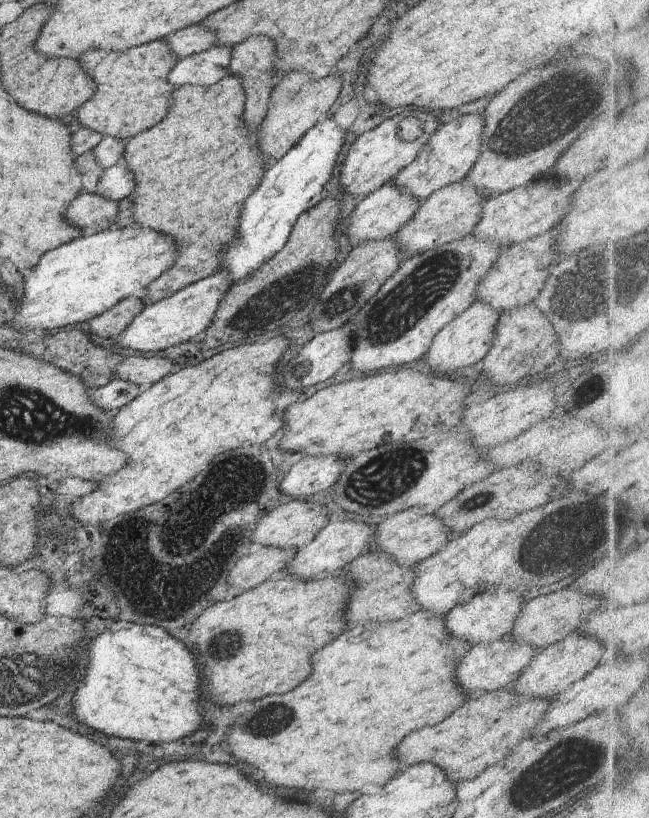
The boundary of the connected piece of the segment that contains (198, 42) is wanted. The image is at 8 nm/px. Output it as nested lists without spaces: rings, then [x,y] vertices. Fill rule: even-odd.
[[[194,24],[168,34],[163,40],[170,46],[170,50],[176,54],[178,60],[181,60],[196,54],[196,52],[208,50],[214,44],[216,38],[214,38],[212,32]]]

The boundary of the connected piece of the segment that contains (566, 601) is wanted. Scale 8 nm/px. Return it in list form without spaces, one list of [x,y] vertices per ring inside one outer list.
[[[566,588],[529,599],[516,618],[510,635],[536,646],[539,650],[556,640],[566,638],[578,624],[584,622],[584,612],[580,612],[580,596],[576,596],[576,592],[578,590]]]

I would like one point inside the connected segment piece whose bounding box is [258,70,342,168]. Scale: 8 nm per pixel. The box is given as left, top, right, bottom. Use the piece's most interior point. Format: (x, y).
(297, 101)

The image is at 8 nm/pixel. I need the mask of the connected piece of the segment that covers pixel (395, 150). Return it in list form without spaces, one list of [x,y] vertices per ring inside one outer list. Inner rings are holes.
[[[420,109],[420,112],[414,110],[414,118],[418,120],[426,120],[424,124],[427,125],[426,132],[420,134],[420,138],[416,138],[414,142],[408,142],[408,140],[402,140],[398,136],[398,126],[400,122],[406,118],[408,114],[400,114],[400,116],[390,116],[386,122],[382,122],[378,127],[371,129],[363,133],[357,140],[352,144],[352,147],[348,152],[346,152],[346,158],[342,162],[342,168],[340,168],[340,188],[352,194],[352,196],[360,196],[360,198],[367,197],[369,194],[372,194],[376,189],[384,186],[384,184],[389,183],[396,178],[396,175],[400,170],[404,170],[411,160],[414,160],[425,144],[428,144],[430,136],[438,130],[438,127],[441,125],[440,121],[437,119],[438,112],[426,112]],[[438,120],[438,122],[436,122]]]

